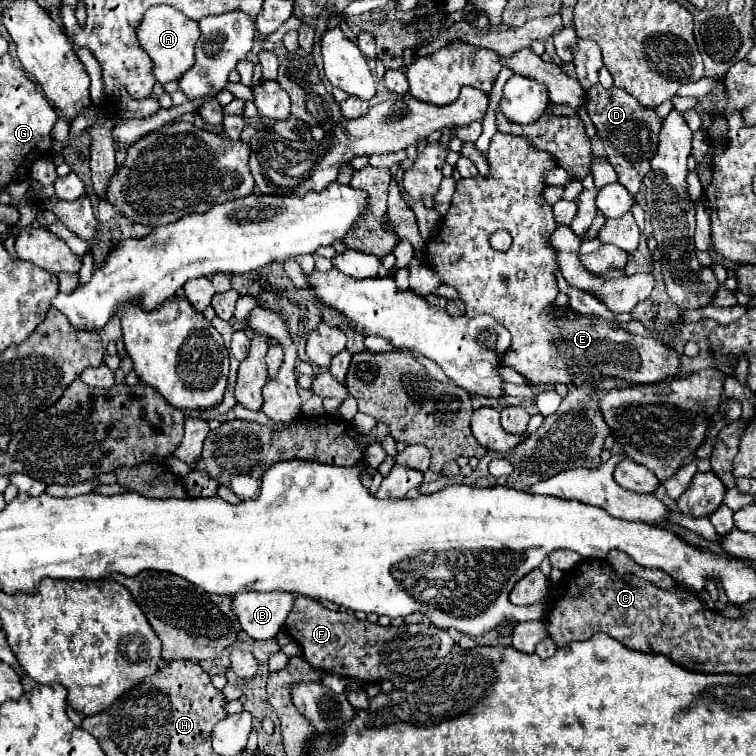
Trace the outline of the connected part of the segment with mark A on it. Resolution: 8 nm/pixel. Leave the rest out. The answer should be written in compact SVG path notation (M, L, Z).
M157 5L145 13L145 21L141 21L139 29L139 43L147 51L147 55L153 59L153 75L159 83L179 81L193 65L195 65L195 43L201 37L201 29L197 21L185 17L181 11L169 7L169 5Z

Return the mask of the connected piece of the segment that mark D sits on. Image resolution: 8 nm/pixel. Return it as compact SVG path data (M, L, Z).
M599 83L587 91L587 113L605 141L605 151L609 153L609 163L619 175L619 183L635 197L643 177L649 171L649 159L657 149L657 133L661 129L661 117L653 109L637 105L635 97L629 97L619 87L603 89Z

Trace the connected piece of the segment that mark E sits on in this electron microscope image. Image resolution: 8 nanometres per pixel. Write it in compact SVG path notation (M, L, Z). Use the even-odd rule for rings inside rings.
M495 133L487 151L489 175L477 175L471 179L459 179L455 187L455 195L447 215L441 221L439 235L426 244L425 261L429 263L435 277L439 277L445 285L457 289L459 299L465 303L465 317L491 315L501 321L501 325L511 333L511 347L503 353L501 363L513 367L519 375L523 375L531 385L587 385L597 383L607 377L623 379L631 385L649 385L663 379L669 379L677 373L679 355L669 345L637 337L627 333L623 327L607 321L599 315L581 315L571 307L557 307L553 301L559 295L557 287L557 249L551 247L549 237L557 229L553 209L543 197L545 175L553 169L555 157L551 153L539 151L529 137L511 135L511 133ZM507 229L513 235L513 245L509 251L499 253L489 247L489 235L493 231Z

